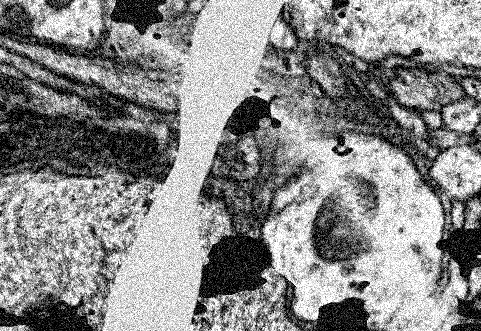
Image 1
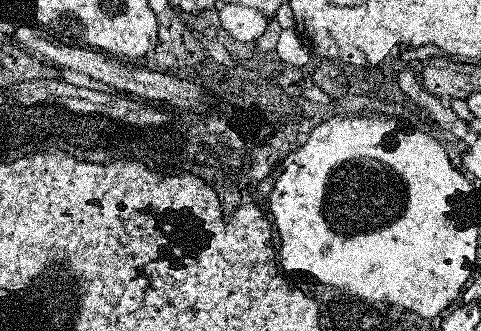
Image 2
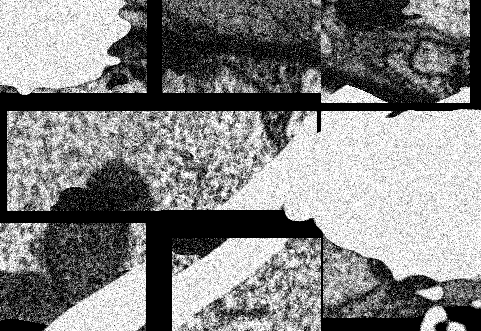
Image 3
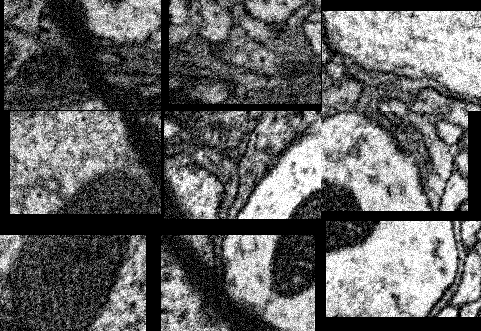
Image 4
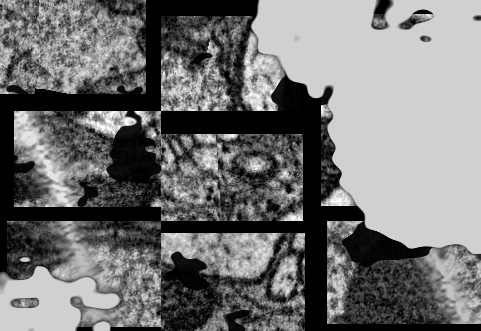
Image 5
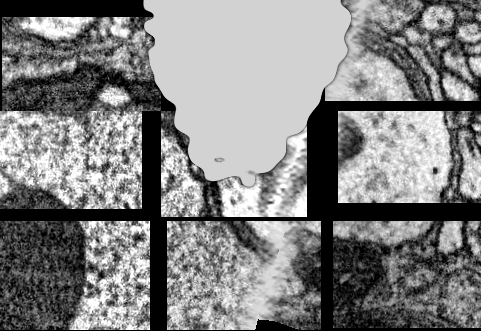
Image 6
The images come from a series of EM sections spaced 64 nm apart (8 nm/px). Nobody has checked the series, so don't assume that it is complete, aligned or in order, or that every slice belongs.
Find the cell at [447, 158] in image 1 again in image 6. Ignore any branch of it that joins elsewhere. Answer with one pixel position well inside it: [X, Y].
[455, 59]

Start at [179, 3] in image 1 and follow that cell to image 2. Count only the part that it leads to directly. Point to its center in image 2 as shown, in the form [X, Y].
[245, 24]

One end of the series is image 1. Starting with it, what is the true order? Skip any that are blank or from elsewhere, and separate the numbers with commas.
1, 2, 3, 4, 5, 6

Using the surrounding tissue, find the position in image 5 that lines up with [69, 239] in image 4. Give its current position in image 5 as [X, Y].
[396, 276]

